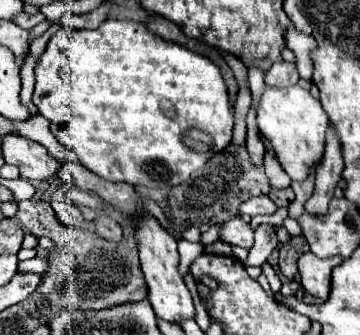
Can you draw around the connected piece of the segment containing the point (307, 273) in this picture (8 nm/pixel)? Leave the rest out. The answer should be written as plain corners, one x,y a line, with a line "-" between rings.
312,252
300,256
298,270
300,270
300,278
302,278
302,288
308,294
326,300
330,294
330,272
338,264
342,264
340,256
318,258

